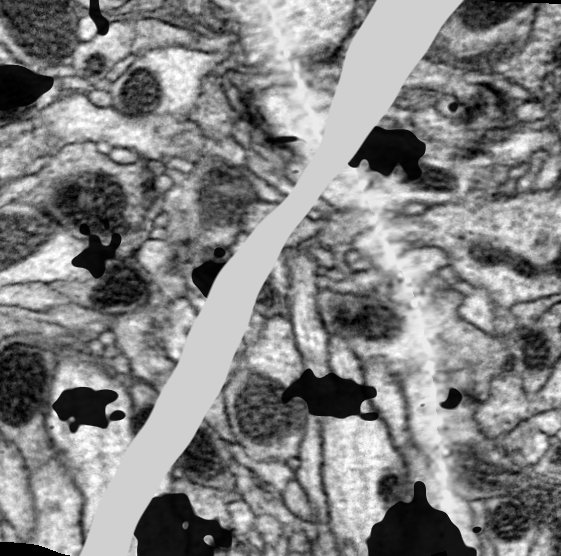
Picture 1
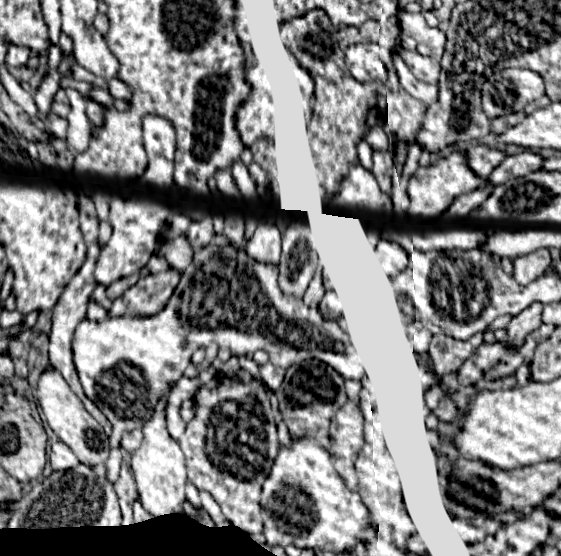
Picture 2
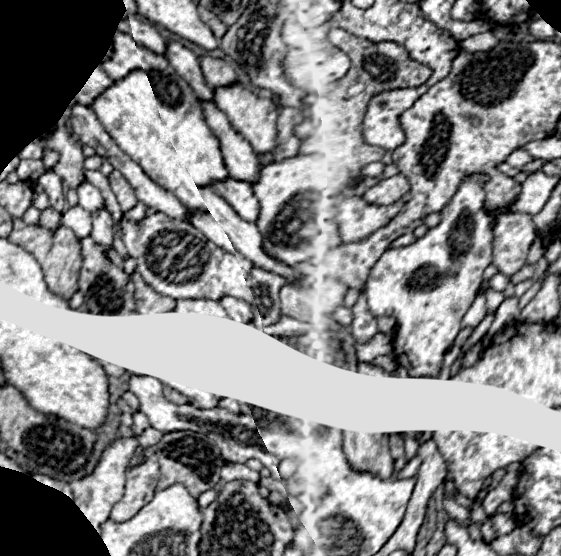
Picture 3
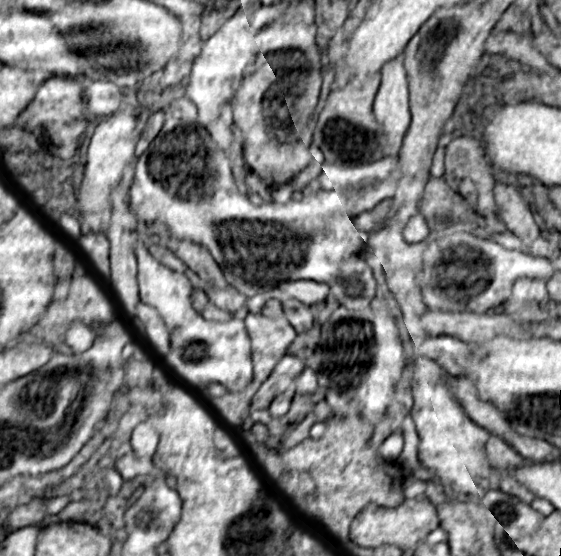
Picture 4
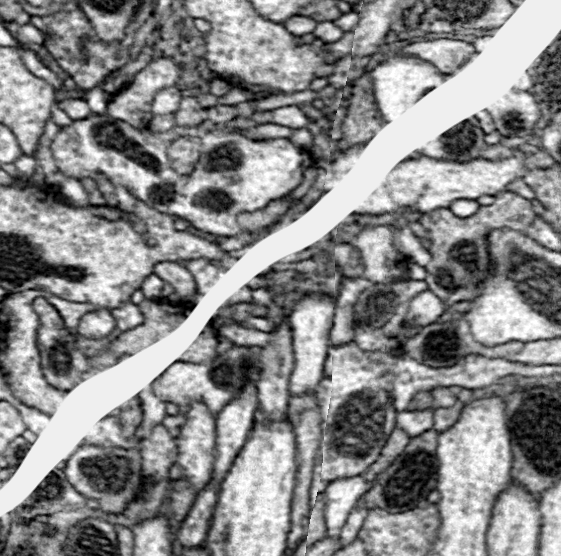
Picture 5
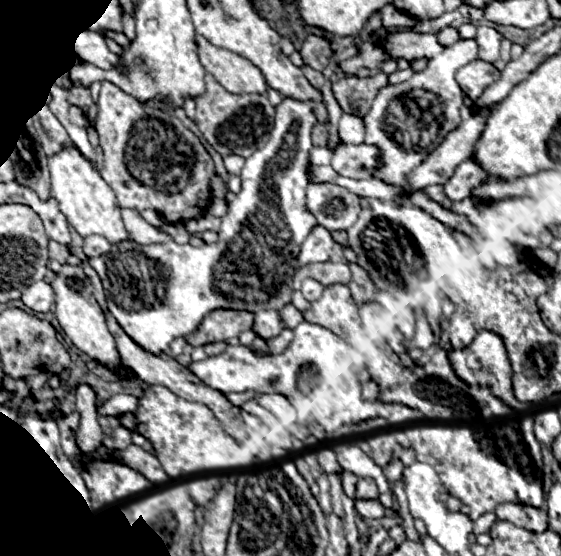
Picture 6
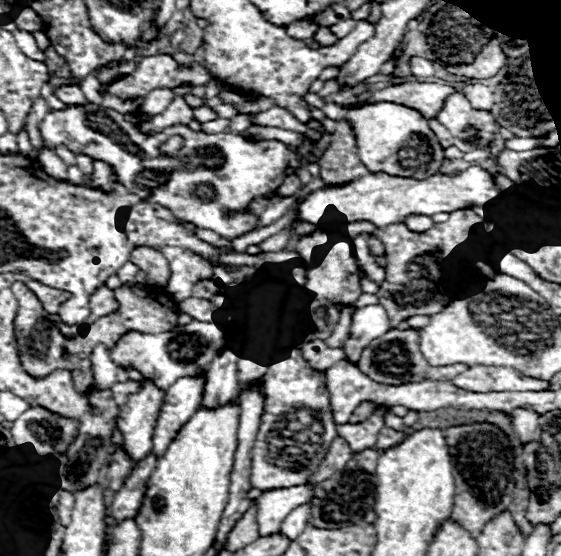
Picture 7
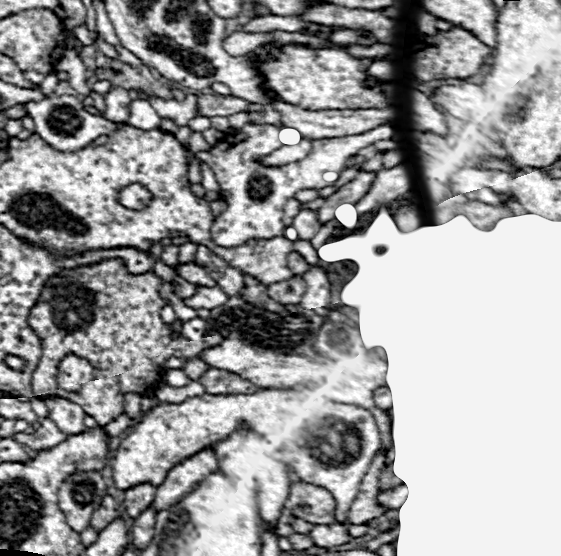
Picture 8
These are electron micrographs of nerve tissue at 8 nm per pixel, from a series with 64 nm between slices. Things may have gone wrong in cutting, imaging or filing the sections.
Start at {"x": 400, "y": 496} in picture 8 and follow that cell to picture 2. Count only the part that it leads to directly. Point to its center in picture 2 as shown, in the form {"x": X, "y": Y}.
{"x": 518, "y": 330}

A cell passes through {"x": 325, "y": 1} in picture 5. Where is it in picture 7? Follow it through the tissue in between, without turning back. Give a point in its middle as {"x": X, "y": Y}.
{"x": 326, "y": 18}

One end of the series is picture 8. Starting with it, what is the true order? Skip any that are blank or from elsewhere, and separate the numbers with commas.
8, 4, 6, 2, 3, 1, 7, 5

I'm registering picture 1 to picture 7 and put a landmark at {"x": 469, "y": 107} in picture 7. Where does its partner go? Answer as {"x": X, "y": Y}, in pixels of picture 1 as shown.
{"x": 96, "y": 40}

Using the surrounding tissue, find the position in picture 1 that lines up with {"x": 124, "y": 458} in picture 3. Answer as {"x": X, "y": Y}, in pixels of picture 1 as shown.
{"x": 55, "y": 327}

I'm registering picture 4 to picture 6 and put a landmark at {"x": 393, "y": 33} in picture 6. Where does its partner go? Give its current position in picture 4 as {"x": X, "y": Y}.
{"x": 521, "y": 202}

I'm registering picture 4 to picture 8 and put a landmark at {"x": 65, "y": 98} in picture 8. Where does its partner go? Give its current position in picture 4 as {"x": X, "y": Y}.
{"x": 126, "y": 517}

